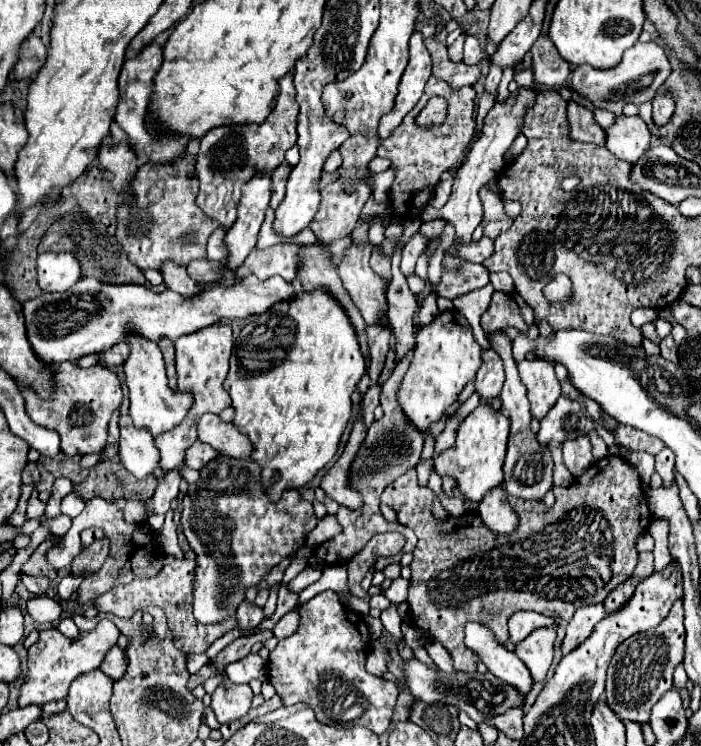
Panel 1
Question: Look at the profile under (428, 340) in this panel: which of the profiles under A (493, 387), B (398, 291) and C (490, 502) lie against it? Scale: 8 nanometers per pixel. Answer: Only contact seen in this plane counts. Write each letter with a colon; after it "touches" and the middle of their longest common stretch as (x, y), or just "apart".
A: touches (480, 365)
B: touches (415, 342)
C: apart

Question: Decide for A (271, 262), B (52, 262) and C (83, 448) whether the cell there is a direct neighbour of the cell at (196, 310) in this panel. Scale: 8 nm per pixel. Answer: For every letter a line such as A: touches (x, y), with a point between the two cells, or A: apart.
A: touches (268, 277)
B: touches (62, 291)
C: touches (64, 361)

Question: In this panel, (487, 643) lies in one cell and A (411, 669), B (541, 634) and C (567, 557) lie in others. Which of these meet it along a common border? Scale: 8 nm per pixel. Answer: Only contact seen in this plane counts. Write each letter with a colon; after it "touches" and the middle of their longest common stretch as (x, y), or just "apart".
A: touches (507, 683)
B: touches (525, 665)
C: touches (483, 625)

